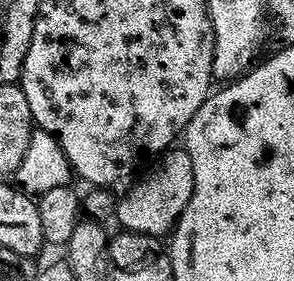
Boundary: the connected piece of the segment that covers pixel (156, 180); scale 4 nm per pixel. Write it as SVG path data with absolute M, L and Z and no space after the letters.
M170 147L157 162L153 173L146 180L139 181L117 204L117 220L126 232L164 237L164 232L165 235L172 233L177 227L177 219L183 214L187 202L191 202L191 190L195 186L195 178L191 170L191 158L184 147Z

